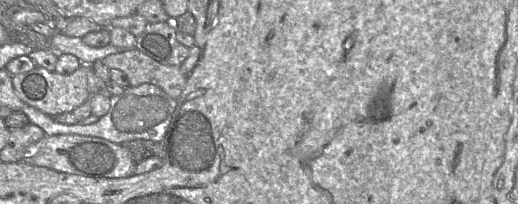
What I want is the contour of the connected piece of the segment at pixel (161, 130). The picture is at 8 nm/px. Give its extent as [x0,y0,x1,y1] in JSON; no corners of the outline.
[22,83,177,144]

